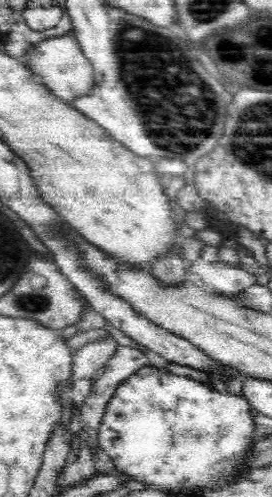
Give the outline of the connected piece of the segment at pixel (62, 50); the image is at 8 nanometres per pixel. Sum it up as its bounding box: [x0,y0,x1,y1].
[23,37,95,103]

